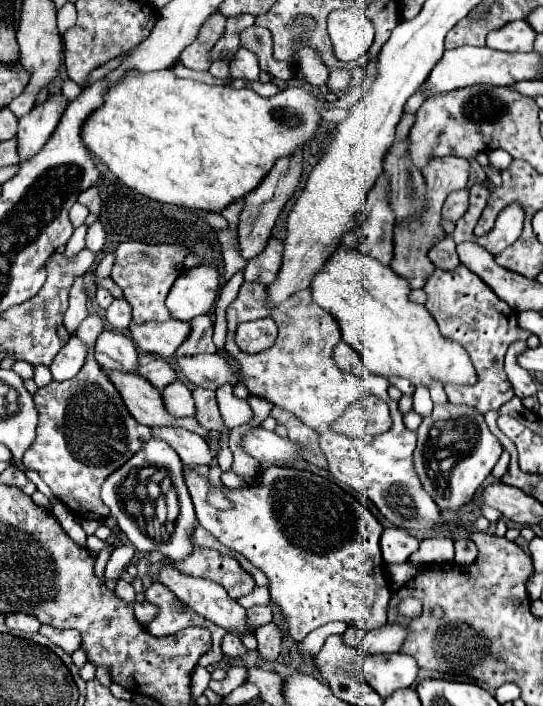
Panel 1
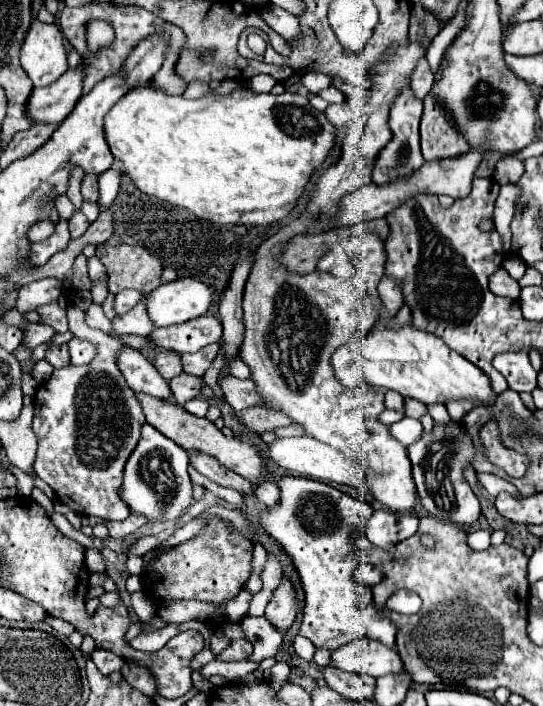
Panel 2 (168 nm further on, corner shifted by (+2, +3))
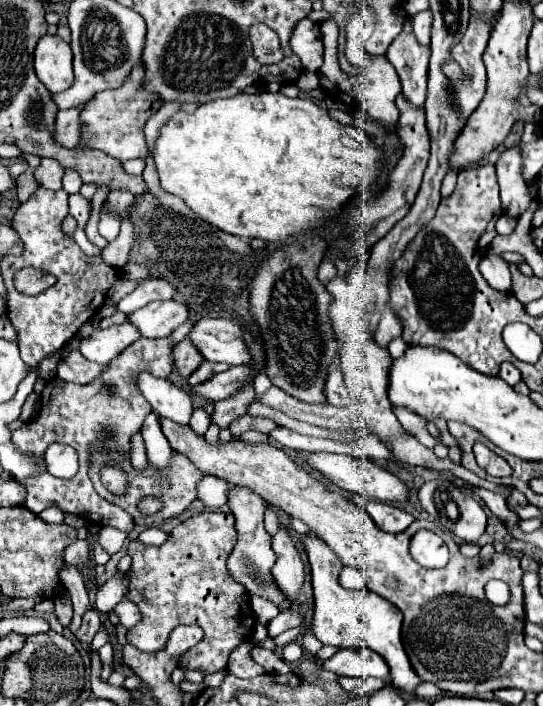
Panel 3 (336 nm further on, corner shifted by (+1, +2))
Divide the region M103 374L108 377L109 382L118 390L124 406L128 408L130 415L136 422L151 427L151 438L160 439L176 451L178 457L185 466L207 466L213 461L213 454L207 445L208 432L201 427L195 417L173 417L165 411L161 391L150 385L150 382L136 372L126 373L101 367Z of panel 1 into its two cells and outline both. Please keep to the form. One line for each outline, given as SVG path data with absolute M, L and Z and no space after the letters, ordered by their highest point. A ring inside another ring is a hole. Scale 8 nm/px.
M101 367L103 374L118 390L124 406L136 422L147 427L182 427L207 438L208 432L201 427L195 417L173 417L165 411L161 391L136 372L126 373Z
M152 427L151 438L168 443L185 466L207 466L213 461L207 440L182 427Z

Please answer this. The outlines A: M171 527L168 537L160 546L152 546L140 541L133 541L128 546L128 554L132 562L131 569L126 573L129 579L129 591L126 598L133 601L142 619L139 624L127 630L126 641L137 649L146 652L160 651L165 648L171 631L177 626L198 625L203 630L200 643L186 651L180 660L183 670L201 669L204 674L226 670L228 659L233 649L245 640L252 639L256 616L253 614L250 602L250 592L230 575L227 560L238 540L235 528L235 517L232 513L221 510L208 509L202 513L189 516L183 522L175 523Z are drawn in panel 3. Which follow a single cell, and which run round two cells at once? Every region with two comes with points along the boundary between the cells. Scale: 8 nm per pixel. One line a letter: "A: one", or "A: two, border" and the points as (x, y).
A: one

